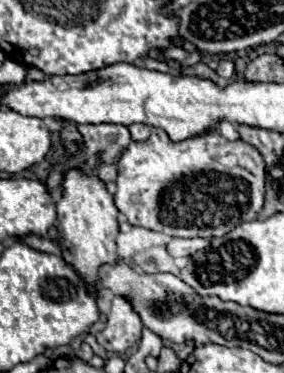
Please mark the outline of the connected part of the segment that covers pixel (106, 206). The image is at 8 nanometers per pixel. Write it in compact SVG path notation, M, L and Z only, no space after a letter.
M65 169L61 193L57 197L57 219L63 259L79 271L79 275L89 287L99 283L97 277L99 265L113 263L119 259L115 245L115 237L119 233L117 207L105 183L99 177L89 177L81 173L81 169Z

